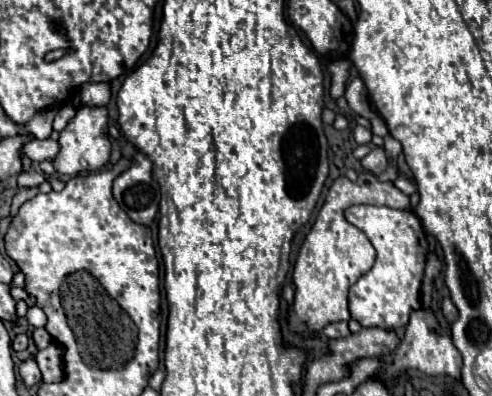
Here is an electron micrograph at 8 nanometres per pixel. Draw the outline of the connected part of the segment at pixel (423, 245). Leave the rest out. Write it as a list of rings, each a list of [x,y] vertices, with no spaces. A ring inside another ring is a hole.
[[[351,206],[345,210],[345,218],[361,228],[377,250],[373,268],[349,288],[351,318],[363,328],[377,326],[393,330],[407,326],[411,312],[419,308],[421,278],[427,256],[427,240],[421,220],[413,210],[393,210],[387,206]]]

